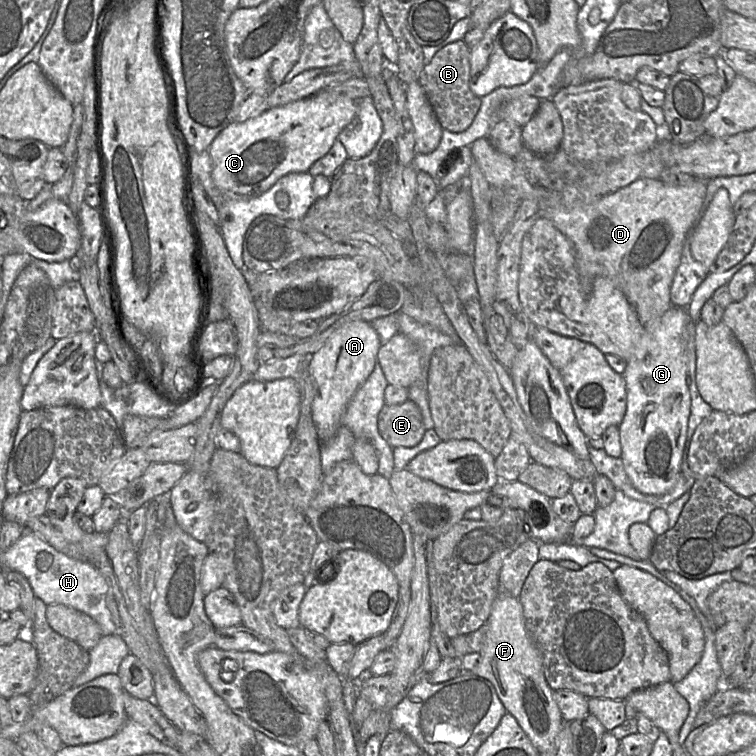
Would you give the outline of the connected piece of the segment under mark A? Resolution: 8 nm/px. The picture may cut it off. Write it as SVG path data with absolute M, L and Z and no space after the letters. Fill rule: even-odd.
M353 321L337 329L312 355L310 372L315 380L312 420L321 441L330 439L340 428L350 400L372 373L382 343L371 322Z

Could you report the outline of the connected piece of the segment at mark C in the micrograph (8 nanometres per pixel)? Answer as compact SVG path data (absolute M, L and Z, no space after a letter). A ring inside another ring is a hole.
M322 90L310 97L270 108L244 122L231 123L218 134L208 148L213 162L214 184L231 198L249 199L266 192L278 179L287 174L307 172L317 160L327 154L341 131L355 119L357 101L341 94Z

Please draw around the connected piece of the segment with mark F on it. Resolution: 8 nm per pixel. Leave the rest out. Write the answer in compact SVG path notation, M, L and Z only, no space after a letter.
M501 590L493 603L490 616L485 625L484 642L479 652L482 657L481 662L472 670L463 668L458 676L476 674L489 680L495 687L506 711L515 717L538 752L543 753L550 748L565 722L555 700L554 690L546 681L543 672L542 654L529 637L525 628L520 599L510 596Z

